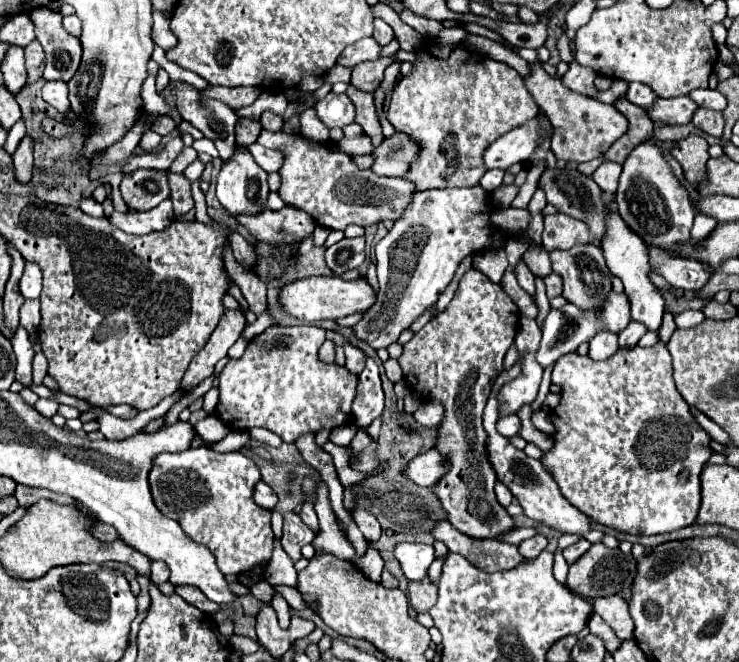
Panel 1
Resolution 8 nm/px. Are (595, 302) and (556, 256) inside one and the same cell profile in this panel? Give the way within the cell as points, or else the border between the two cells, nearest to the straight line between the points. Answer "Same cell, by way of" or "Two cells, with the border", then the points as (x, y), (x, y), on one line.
Same cell, by way of (586, 300), (573, 271)

